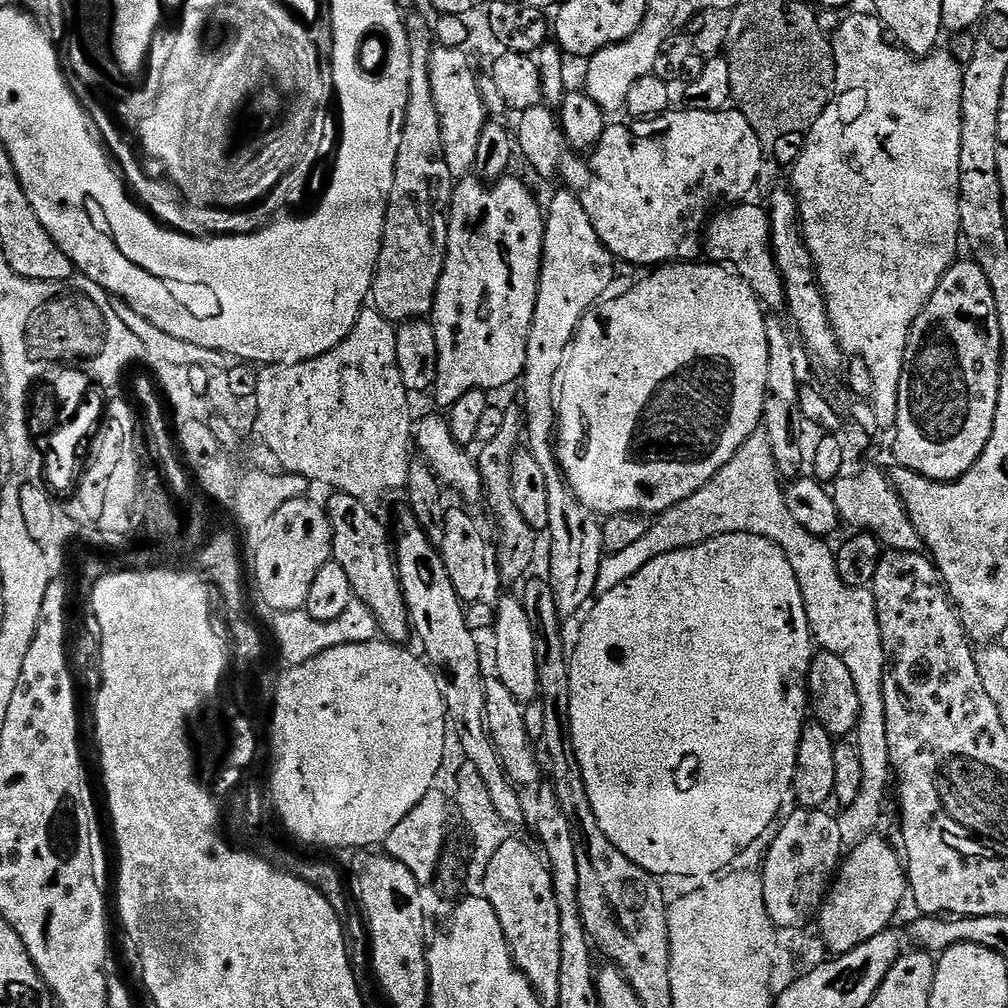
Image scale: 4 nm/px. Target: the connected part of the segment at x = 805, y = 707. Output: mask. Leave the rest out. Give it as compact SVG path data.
M726 533L702 541L692 548L679 548L646 562L638 574L614 586L614 590L599 593L598 599L587 612L588 617L576 640L576 649L571 649L568 660L570 734L586 794L602 834L606 834L606 838L610 838L610 842L614 842L614 846L618 846L618 850L630 858L630 862L657 878L712 878L723 873L739 848L750 847L775 822L784 804L784 795L789 795L792 786L798 742L806 723L804 712L806 716L810 708L808 668L814 655L812 628L806 618L806 606L798 578L786 554L764 537L750 533Z

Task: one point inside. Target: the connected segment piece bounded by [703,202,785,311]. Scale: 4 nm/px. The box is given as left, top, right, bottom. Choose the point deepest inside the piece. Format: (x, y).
(739, 238)

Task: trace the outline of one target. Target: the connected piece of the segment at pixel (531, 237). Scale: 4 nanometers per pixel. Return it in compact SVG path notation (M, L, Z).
M464 178L452 189L452 198L448 209L448 249L444 255L444 269L440 275L440 281L436 287L436 298L432 301L432 311L430 313L430 323L436 339L436 376L434 388L436 386L436 400L444 410L451 408L462 394L466 394L475 388L481 390L493 390L492 388L504 388L507 384L512 384L521 379L526 366L526 346L528 345L528 335L530 326L534 318L534 306L536 305L536 288L540 284L540 260L544 256L544 217L542 204L532 197L532 192L520 180L505 178L496 181L495 184L487 185L483 180L475 178Z

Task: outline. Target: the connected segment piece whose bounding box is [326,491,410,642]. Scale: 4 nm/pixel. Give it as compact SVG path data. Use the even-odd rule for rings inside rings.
M335 491L327 497L326 511L332 527L332 560L350 578L353 597L374 614L379 635L389 642L404 642L410 636L408 607L400 589L393 557L384 549L384 536L376 525L376 516L363 500Z

